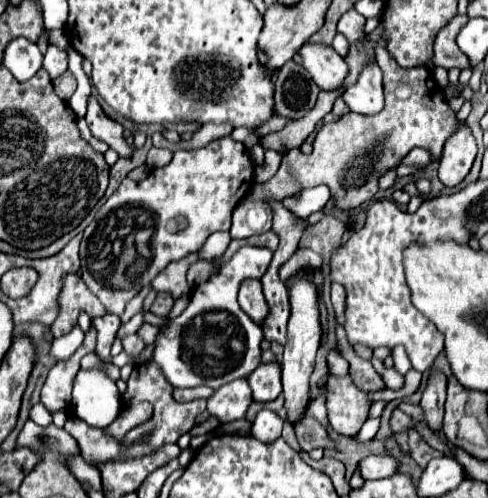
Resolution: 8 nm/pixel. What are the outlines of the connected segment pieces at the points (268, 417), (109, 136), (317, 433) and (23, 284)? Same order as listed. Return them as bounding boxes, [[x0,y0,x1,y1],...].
[[251,409,283,443],[85,95,131,157],[293,417,335,451],[1,267,39,293]]

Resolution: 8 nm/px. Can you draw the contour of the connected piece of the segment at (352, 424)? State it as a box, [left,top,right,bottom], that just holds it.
[327,375,371,437]

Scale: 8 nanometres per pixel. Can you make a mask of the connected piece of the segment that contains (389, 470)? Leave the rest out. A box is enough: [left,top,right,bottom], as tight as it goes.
[359,453,401,479]

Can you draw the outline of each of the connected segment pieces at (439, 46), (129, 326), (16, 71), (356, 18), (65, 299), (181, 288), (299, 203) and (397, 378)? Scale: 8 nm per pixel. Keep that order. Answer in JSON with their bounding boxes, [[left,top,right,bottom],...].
[[433,15,469,69],[117,313,143,339],[3,39,43,81],[337,9,365,43],[51,273,105,335],[153,253,199,297],[281,185,331,217],[371,357,405,391]]

